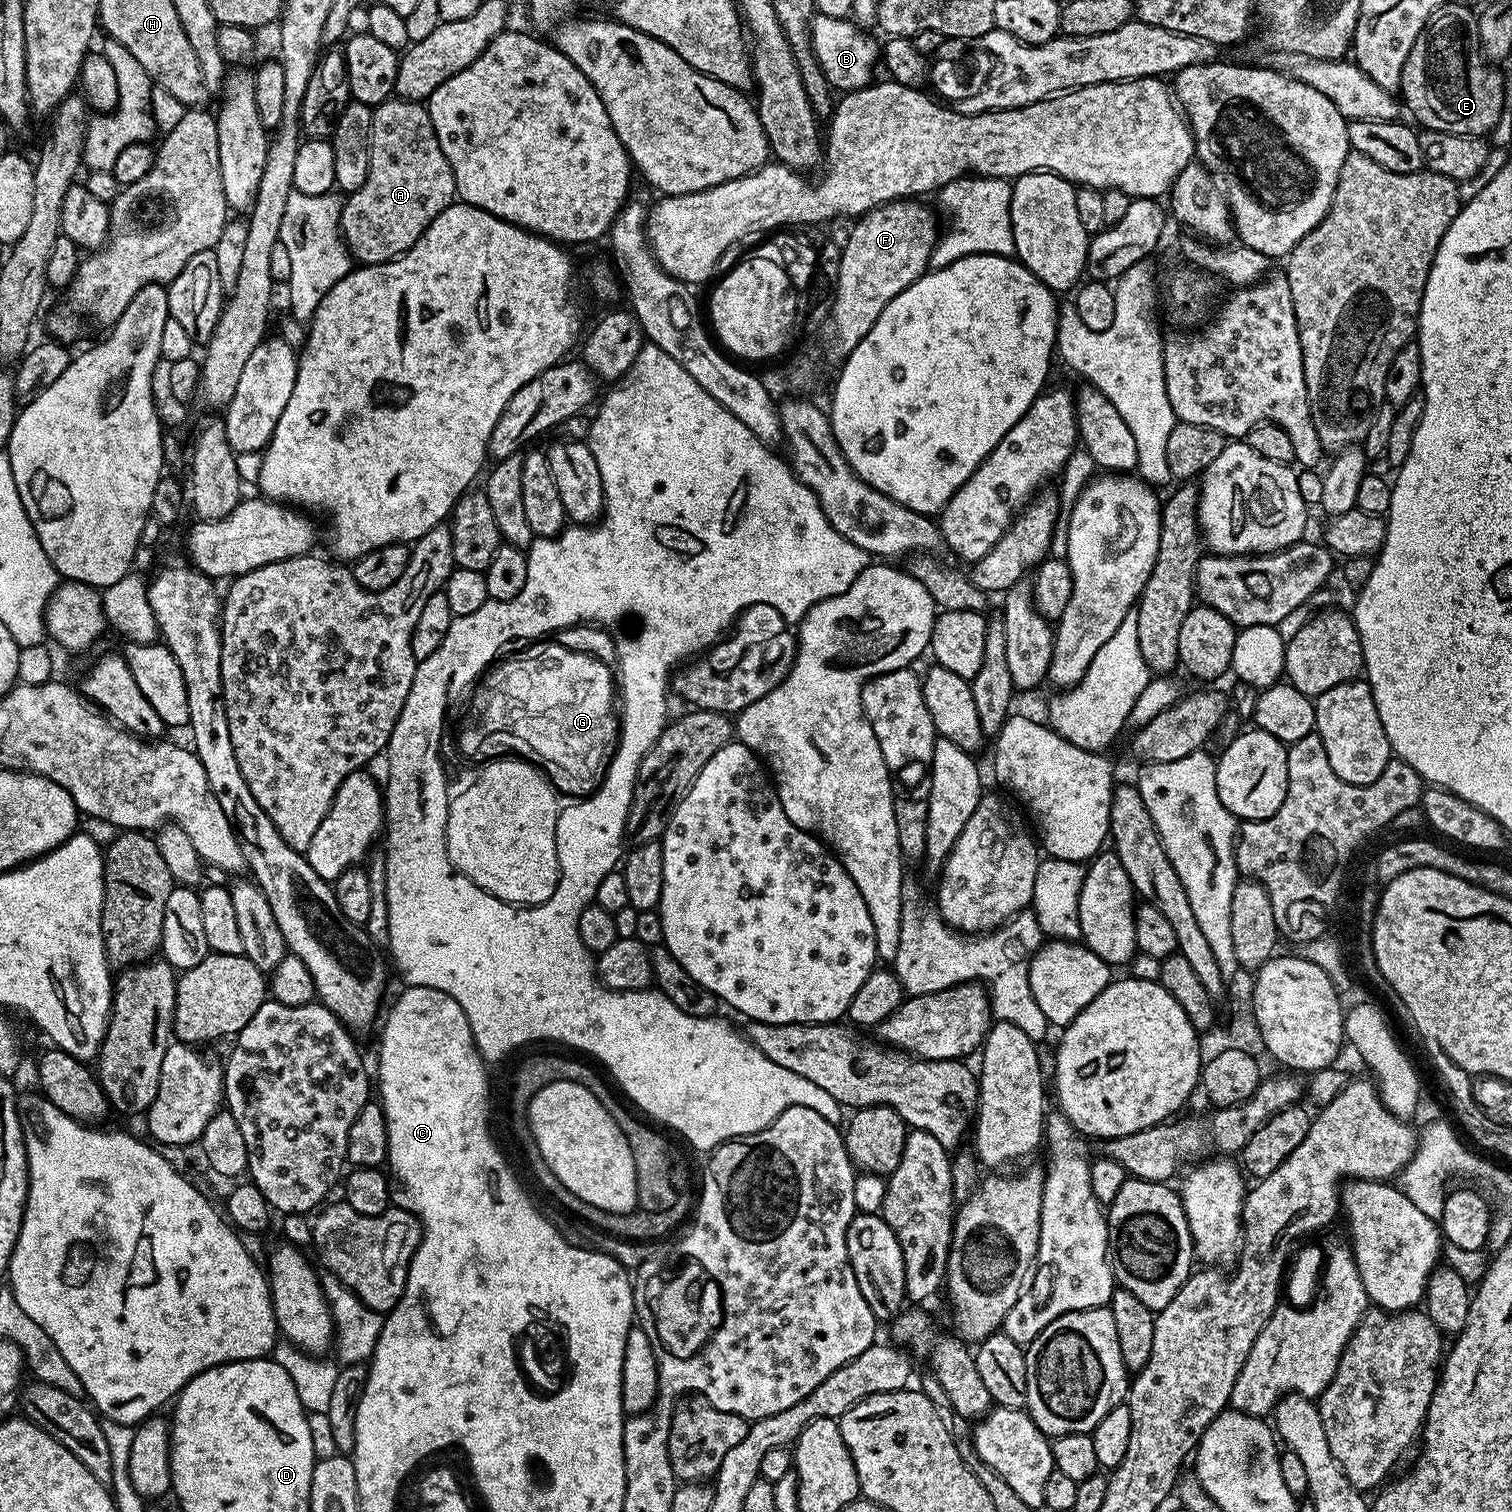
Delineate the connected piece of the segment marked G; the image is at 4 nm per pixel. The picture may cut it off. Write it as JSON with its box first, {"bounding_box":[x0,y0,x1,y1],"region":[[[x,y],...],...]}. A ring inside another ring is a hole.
{"bounding_box":[458,642,618,798],"region":[[[557,642],[551,644],[537,656],[524,656],[521,660],[508,660],[505,664],[497,663],[475,685],[468,717],[460,728],[458,752],[468,762],[487,762],[503,757],[505,753],[516,758],[527,758],[542,769],[557,793],[565,797],[568,795],[568,798],[587,798],[604,779],[610,742],[618,736],[618,716],[614,711],[614,672],[608,669],[609,665],[603,660],[565,648]]]}

